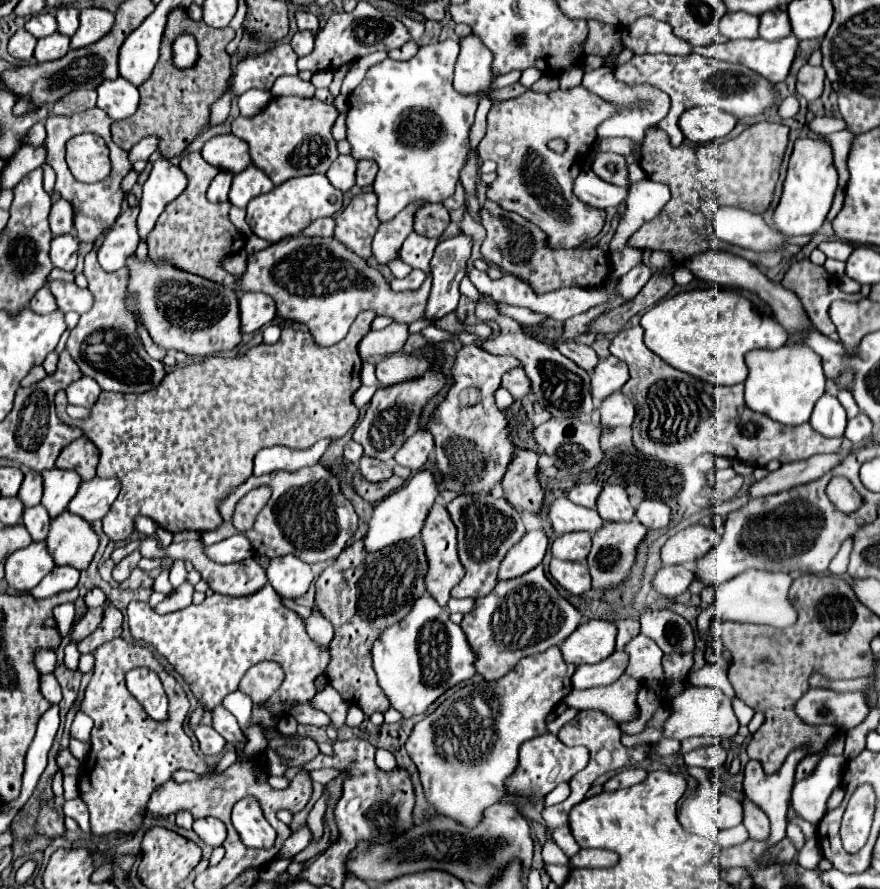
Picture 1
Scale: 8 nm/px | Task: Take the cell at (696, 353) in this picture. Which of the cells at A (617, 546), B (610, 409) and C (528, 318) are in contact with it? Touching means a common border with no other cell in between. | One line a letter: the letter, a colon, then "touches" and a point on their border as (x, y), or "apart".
A: apart
B: apart
C: apart

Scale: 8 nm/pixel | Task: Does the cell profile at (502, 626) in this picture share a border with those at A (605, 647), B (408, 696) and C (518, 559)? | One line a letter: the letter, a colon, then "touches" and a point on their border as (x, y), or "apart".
A: touches (570, 633)
B: touches (470, 648)
C: touches (520, 575)

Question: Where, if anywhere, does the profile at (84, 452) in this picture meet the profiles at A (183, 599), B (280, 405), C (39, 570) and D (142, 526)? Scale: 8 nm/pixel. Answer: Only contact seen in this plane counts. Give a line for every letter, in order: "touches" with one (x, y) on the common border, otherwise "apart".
A: apart
B: touches (97, 449)
C: apart
D: apart

